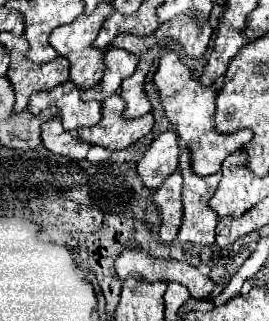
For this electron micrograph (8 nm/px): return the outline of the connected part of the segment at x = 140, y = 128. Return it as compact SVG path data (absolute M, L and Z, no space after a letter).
M112 94L104 100L102 120L96 126L78 128L76 134L84 142L104 146L108 150L122 150L142 136L146 136L154 126L154 116L144 114L142 118L126 118L124 116L124 100L120 94Z

